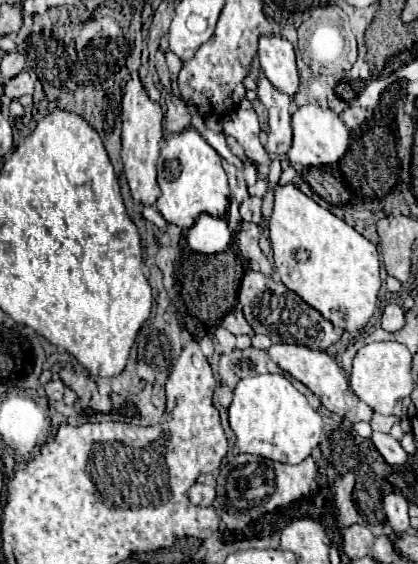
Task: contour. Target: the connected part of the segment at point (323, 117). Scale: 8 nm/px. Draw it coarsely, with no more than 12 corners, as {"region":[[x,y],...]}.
{"region":[[300,106],[286,156],[300,166],[334,164],[350,132],[330,108]]}

